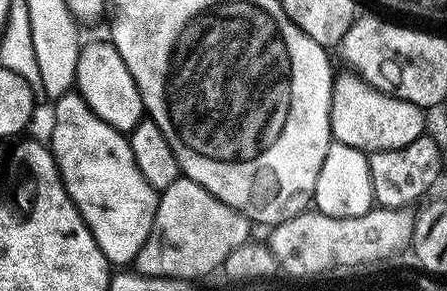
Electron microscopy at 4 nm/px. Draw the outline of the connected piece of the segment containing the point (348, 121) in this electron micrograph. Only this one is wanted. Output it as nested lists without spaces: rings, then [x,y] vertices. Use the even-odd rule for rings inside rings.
[[[354,71],[345,72],[344,76],[336,75],[331,85],[331,135],[338,143],[361,148],[370,154],[380,150],[393,150],[401,146],[409,146],[409,142],[424,135],[424,109],[417,107],[413,102],[398,100],[396,96],[387,96],[381,90],[366,84]]]

